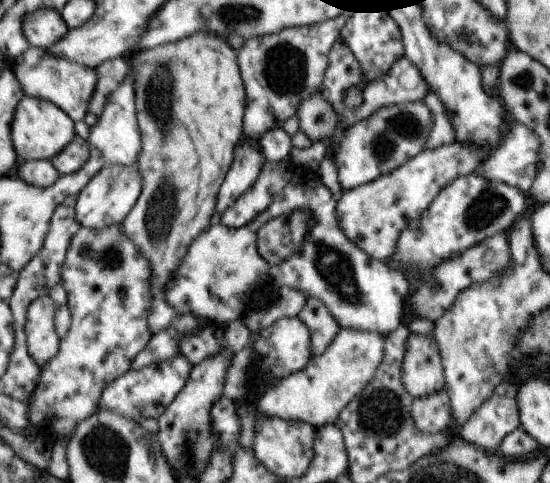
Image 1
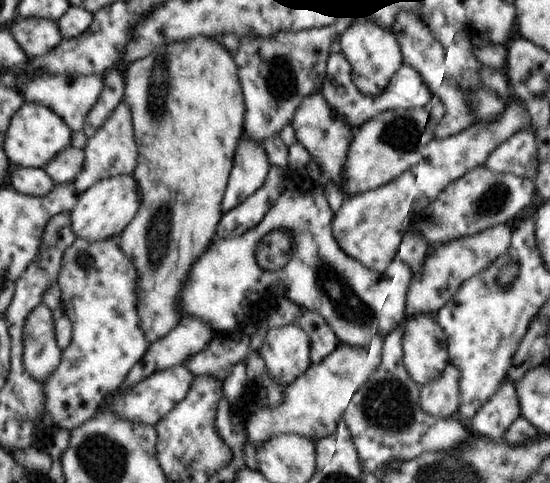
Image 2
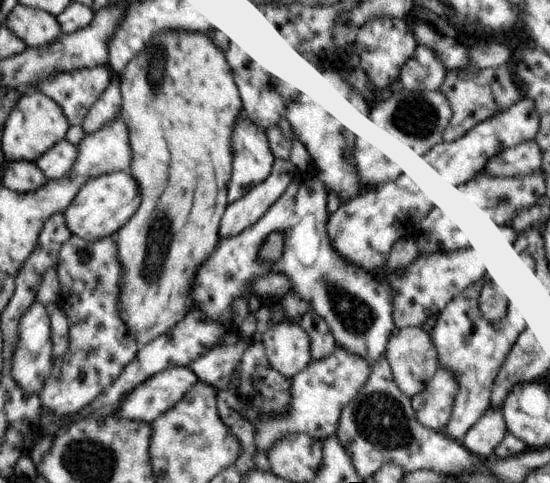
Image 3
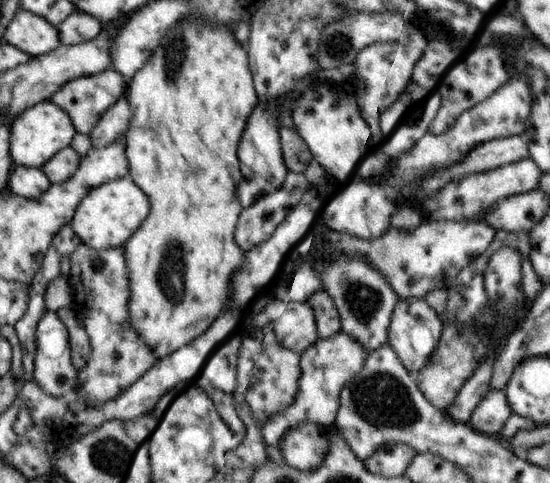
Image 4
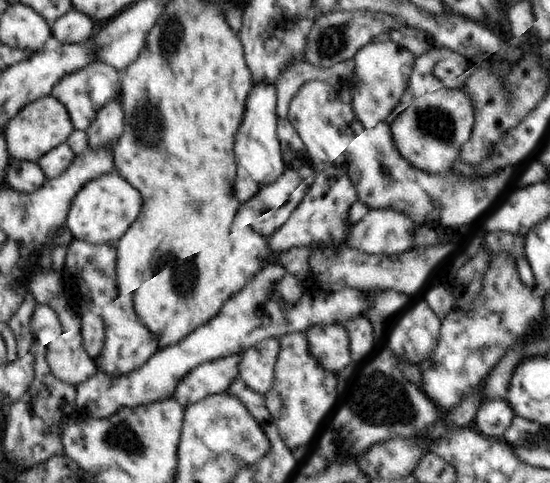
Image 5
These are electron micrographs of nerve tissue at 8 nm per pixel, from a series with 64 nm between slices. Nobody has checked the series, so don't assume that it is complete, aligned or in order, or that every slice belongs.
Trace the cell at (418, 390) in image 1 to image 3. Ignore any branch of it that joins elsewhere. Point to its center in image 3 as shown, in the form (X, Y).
(412, 356)

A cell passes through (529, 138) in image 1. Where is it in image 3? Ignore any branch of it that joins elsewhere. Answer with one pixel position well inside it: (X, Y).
(524, 160)

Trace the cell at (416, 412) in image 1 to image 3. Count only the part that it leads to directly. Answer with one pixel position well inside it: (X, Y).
(432, 406)

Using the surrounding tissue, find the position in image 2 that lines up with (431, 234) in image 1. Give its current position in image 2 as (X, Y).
(435, 224)

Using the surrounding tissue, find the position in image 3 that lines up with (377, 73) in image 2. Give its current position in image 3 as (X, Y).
(387, 57)

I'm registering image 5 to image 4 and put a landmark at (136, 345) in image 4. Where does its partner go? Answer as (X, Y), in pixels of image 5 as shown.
(144, 327)

